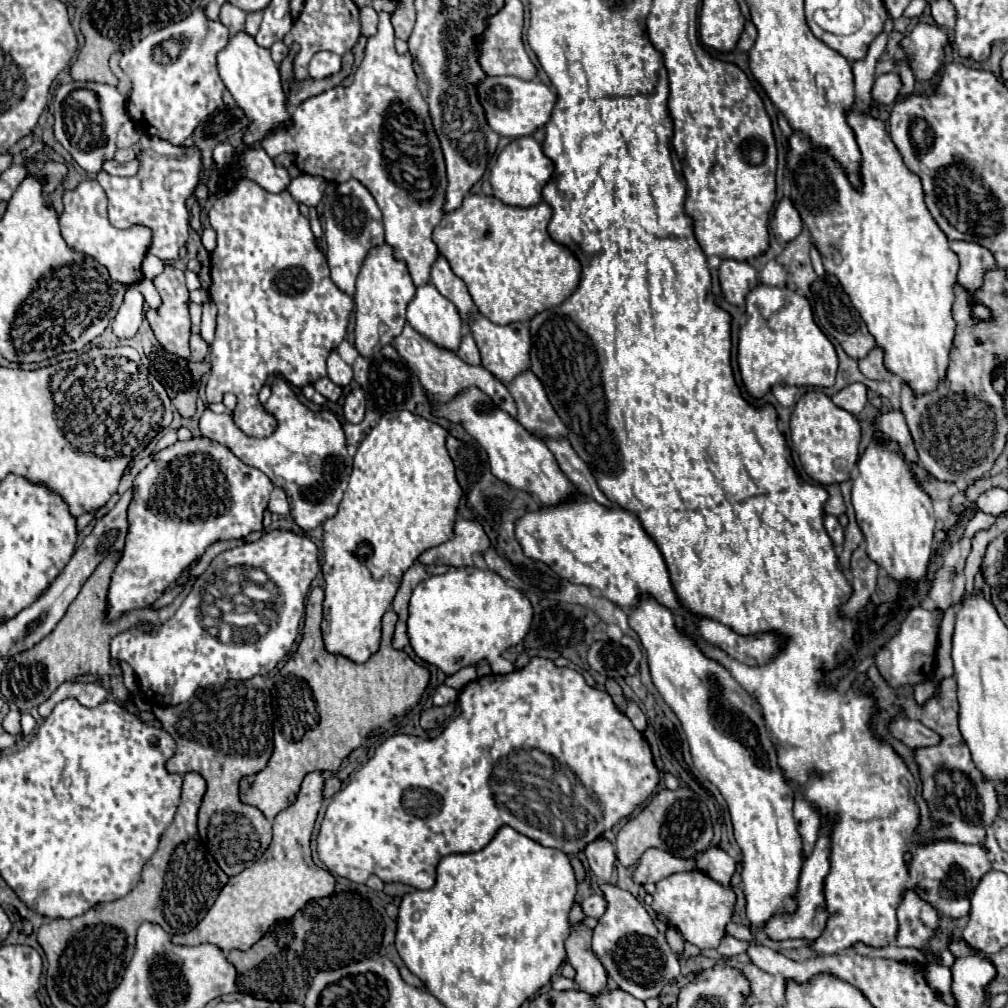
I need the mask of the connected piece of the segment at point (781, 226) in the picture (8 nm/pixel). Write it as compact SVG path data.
M784 197L776 209L774 209L774 217L770 221L770 227L774 231L774 237L778 243L788 243L792 239L796 239L796 235L800 235L802 231L802 219L800 213L796 211L792 199Z

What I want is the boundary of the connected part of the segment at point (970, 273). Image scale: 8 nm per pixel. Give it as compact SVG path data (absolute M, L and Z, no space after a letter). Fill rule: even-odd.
M950 241L950 249L960 259L958 283L962 285L962 289L968 293L978 291L982 287L984 273L996 267L992 253L972 241Z

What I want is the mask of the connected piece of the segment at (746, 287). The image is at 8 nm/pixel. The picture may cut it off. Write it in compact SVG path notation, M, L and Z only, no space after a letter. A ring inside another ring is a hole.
M724 259L718 267L718 279L722 287L722 295L732 305L744 305L748 291L758 285L756 269L746 261Z

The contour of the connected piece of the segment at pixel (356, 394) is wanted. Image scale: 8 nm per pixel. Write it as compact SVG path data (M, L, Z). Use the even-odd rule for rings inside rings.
M358 387L344 399L344 419L348 423L360 423L364 419L364 393Z

